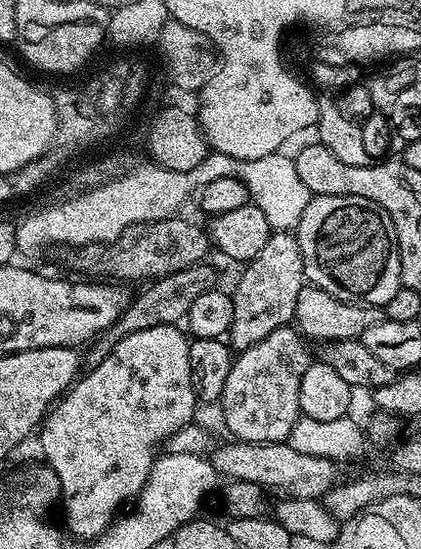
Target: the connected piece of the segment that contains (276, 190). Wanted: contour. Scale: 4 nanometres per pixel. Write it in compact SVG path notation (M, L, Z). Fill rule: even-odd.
M215 151L209 152L204 162L192 169L188 173L182 171L170 171L166 167L155 163L140 163L136 169L131 170L128 174L122 175L121 178L115 178L112 181L104 181L95 188L86 193L77 193L70 196L69 201L64 201L61 205L52 205L49 209L40 209L37 213L32 213L24 222L16 225L16 251L17 254L32 257L35 253L43 251L47 245L64 245L63 247L79 247L82 245L94 245L97 243L107 243L118 239L118 235L122 235L122 231L126 231L126 227L137 225L143 221L157 221L163 217L173 216L184 205L184 200L188 196L195 194L206 183L210 183L219 177L234 177L237 181L241 181L248 188L248 195L251 204L258 207L258 211L262 211L262 215L266 215L266 223L269 230L272 231L292 231L302 219L302 211L306 211L306 203L310 203L310 199L314 196L308 190L306 183L302 183L302 179L296 170L296 162L291 156L287 157L287 152L277 151L270 155L262 155L253 161L239 161L225 153Z

